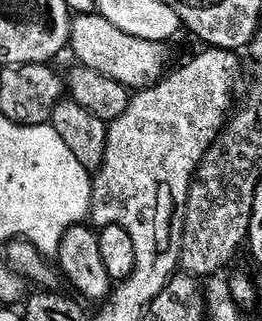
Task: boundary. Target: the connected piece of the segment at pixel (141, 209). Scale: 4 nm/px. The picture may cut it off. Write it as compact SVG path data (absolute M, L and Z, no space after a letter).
M213 47L202 50L199 56L170 71L156 85L134 93L127 108L107 124L102 164L89 186L90 211L105 214L107 205L115 206L115 210L107 214L110 225L126 231L132 241L136 265L141 268L152 267L159 250L168 246L175 196L188 193L200 163L227 121L229 90L234 86L241 66L240 55L236 51Z

